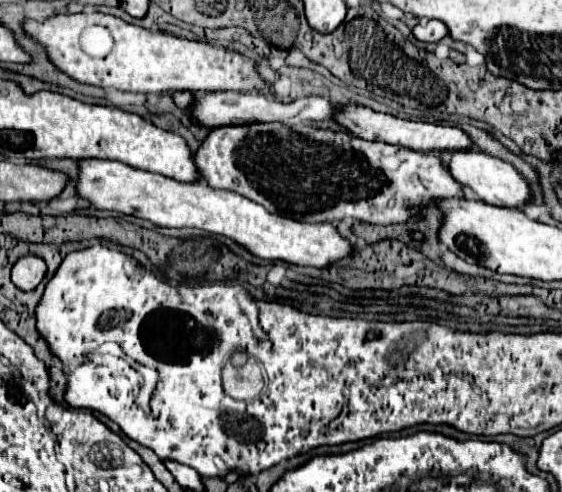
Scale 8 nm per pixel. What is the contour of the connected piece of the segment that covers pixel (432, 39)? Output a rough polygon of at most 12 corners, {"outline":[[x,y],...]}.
{"outline":[[422,21],[412,29],[424,43],[436,43],[448,35],[442,21]]}

